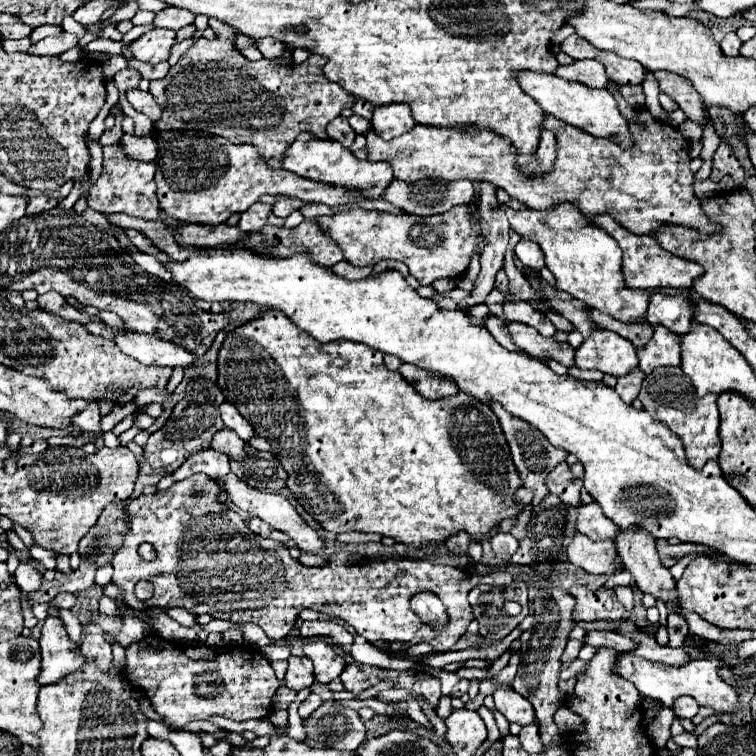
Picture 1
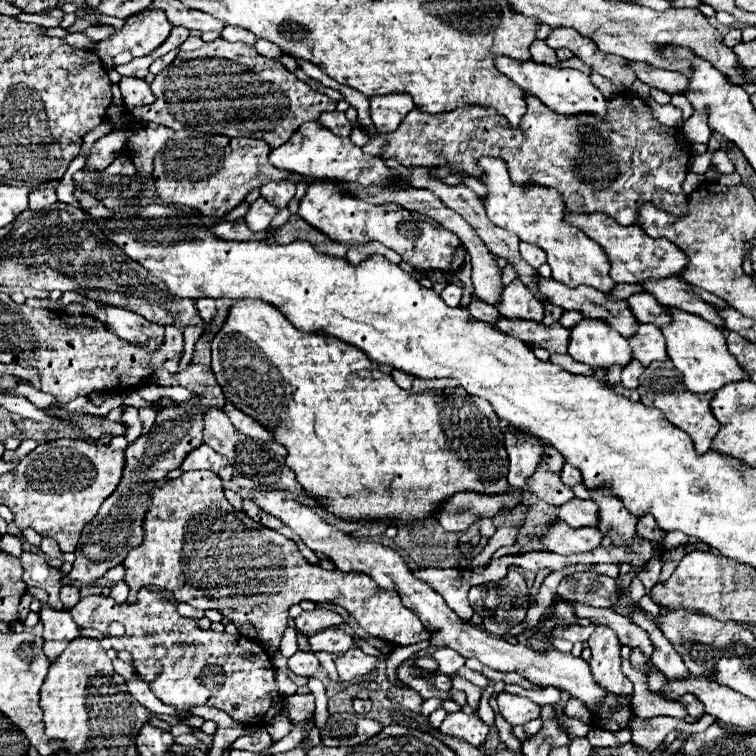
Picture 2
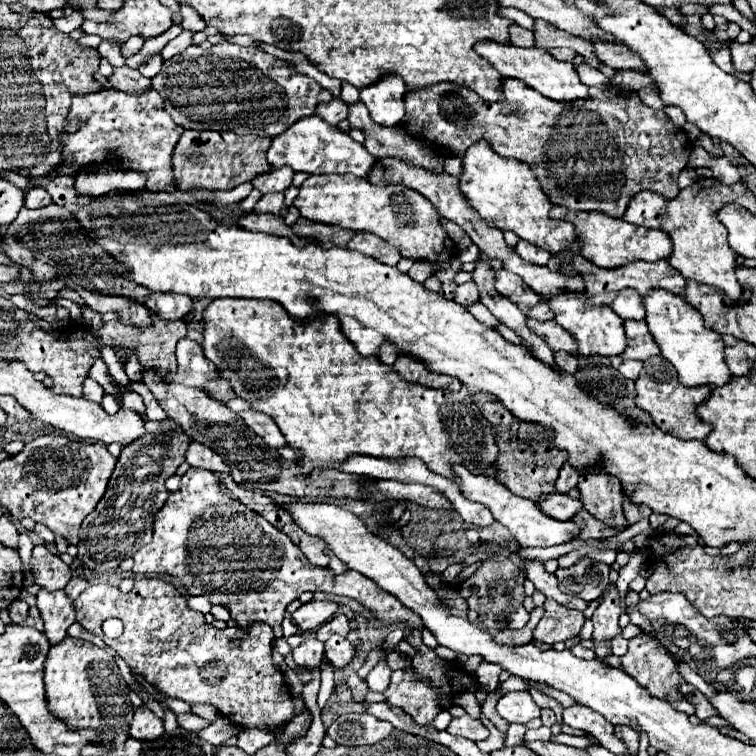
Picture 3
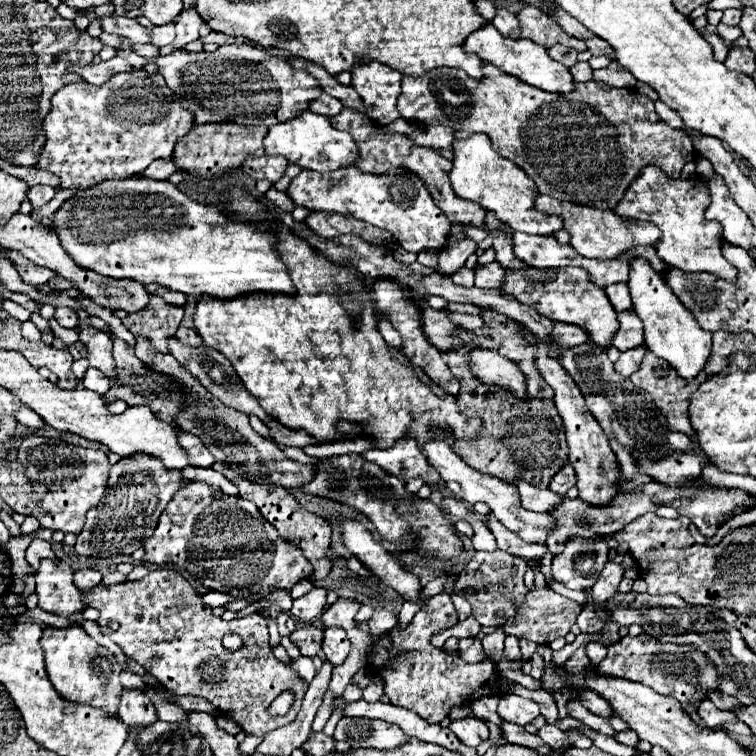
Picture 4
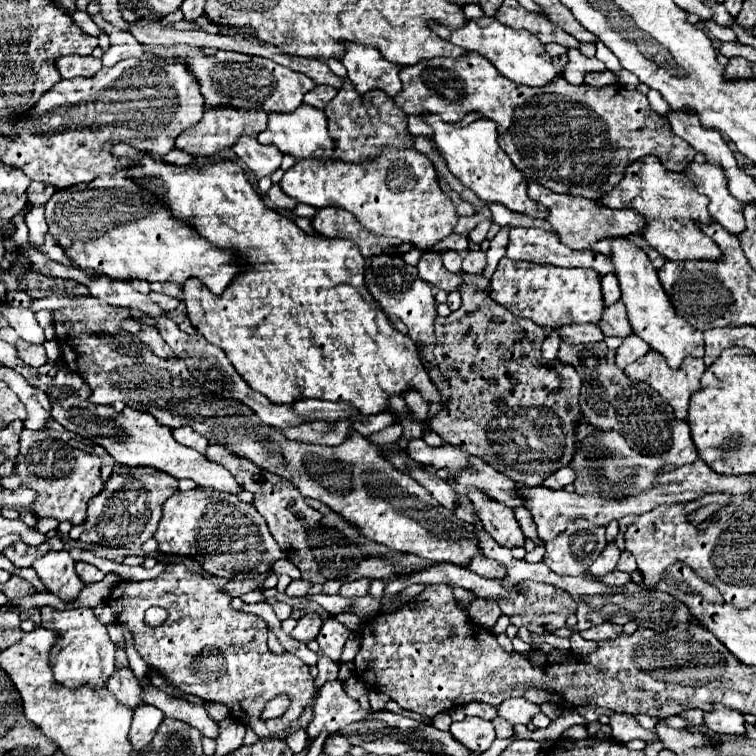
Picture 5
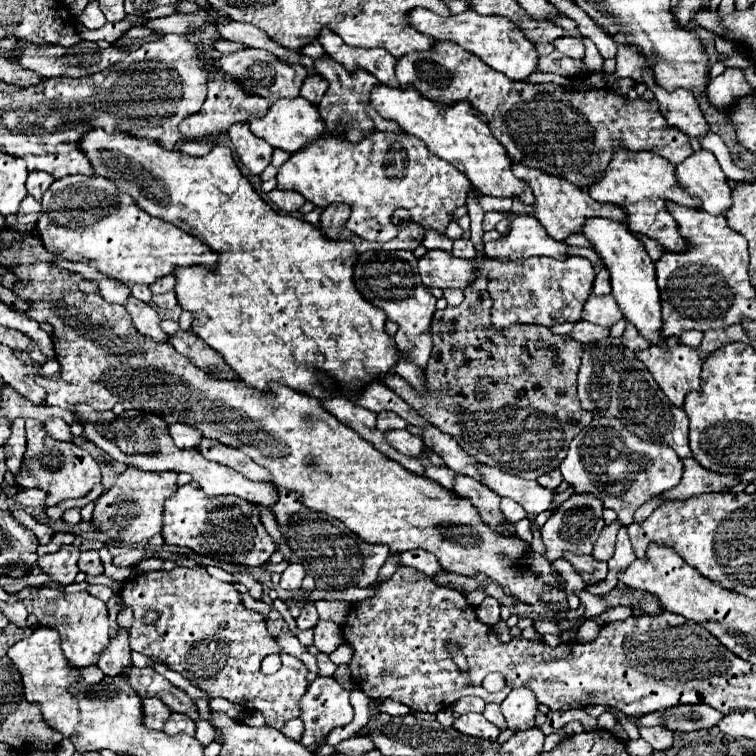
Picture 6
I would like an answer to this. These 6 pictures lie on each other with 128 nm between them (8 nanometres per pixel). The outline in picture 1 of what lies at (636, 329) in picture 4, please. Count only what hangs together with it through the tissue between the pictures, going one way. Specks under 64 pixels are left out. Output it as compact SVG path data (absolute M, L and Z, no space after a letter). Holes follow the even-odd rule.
M656 326L648 346L638 350L638 360L646 376L660 366L680 366L680 336L664 326Z

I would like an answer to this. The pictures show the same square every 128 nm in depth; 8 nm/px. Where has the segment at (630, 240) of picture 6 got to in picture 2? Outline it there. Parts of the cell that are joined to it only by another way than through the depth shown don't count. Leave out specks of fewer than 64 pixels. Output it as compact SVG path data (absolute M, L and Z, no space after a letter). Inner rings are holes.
M670 308L668 312L672 316L672 324L662 328L662 334L668 342L668 356L674 362L674 366L684 374L684 384L690 392L696 392L696 394L716 392L724 384L750 380L748 372L744 372L738 360L728 352L726 336L714 324L708 324L700 316L678 310L678 308Z

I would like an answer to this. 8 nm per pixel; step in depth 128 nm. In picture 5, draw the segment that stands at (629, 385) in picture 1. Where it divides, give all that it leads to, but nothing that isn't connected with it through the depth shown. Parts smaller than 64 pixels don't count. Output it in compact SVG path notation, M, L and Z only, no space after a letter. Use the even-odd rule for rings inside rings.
M632 334L616 350L616 366L624 370L630 362L634 362L634 360L638 360L642 356L646 356L646 342L640 340L636 334Z

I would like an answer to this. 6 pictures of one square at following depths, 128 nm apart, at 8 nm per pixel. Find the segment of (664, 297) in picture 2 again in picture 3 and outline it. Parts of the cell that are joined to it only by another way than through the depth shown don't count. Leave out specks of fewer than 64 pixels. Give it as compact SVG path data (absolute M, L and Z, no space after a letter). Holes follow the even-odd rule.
M576 256L574 266L576 266L576 270L582 272L582 278L584 278L586 290L588 290L588 296L602 294L602 292L618 292L622 288L634 288L642 296L646 296L648 292L652 292L656 288L662 288L662 290L666 290L670 294L676 294L676 296L684 296L684 292L686 292L686 278L680 276L680 272L676 272L666 260L660 260L660 262L654 262L654 264L648 264L648 262L632 262L632 264L626 264L622 268L604 270L604 268L592 266L588 260L582 260L580 256Z

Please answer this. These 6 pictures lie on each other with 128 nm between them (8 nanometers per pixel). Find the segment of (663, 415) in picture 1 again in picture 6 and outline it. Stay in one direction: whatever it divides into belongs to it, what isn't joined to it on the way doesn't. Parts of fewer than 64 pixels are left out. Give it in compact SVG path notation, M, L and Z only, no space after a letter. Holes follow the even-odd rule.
M670 340L668 350L662 350L660 346L650 346L648 350L640 350L638 352L640 362L644 362L644 366L648 368L648 372L654 376L656 384L660 386L660 390L668 396L668 400L674 406L682 406L684 398L688 392L692 390L700 390L700 370L702 370L702 358L696 350L682 346L674 340Z

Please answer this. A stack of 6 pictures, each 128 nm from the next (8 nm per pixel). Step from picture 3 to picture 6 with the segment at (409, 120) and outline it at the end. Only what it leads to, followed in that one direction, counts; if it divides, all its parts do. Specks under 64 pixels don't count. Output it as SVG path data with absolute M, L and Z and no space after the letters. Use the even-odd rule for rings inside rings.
M438 42L430 52L410 52L400 58L396 64L396 78L400 88L414 86L424 98L436 100L438 104L456 104L458 100L466 100L472 108L480 110L500 140L500 144L508 150L512 162L520 162L530 168L538 168L546 174L560 176L582 190L592 186L600 176L608 170L608 162L616 148L626 148L632 152L648 150L666 158L670 164L680 164L684 158L692 154L690 138L676 128L670 128L656 100L628 100L626 96L616 96L614 90L588 90L588 92L566 92L556 84L530 84L530 82L514 82L508 80L502 72L488 68L478 56L472 56L464 48L454 42Z

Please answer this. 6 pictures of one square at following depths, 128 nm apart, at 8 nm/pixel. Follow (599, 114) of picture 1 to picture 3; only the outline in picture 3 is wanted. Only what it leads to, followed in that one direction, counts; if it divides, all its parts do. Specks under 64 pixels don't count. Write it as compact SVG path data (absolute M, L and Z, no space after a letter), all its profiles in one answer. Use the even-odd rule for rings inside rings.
M478 42L476 44L476 52L486 58L504 78L518 78L522 80L526 86L534 88L536 92L540 92L542 96L550 98L550 100L558 100L558 102L574 102L574 100L584 100L590 98L588 86L580 82L576 68L570 62L560 62L556 58L552 58L546 50L540 48L518 48L518 46L504 46L504 44L496 44L496 42Z

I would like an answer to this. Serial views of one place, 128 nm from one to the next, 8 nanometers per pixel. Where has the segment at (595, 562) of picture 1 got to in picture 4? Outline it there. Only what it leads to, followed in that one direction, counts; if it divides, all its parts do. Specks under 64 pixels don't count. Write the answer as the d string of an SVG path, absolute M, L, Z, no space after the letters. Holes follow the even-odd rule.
M432 440L422 448L424 456L428 458L428 462L440 472L442 480L448 484L448 488L452 490L452 494L456 498L460 498L466 504L476 504L476 502L484 502L490 506L492 514L496 516L498 522L502 522L508 530L516 532L524 542L528 544L544 544L548 538L548 532L552 532L552 528L556 528L556 518L552 518L550 514L538 514L538 512L530 512L526 508L522 508L520 504L520 496L514 488L514 484L508 484L504 480L496 480L488 474L480 474L474 468L470 468L468 464L464 464L464 460L442 440Z

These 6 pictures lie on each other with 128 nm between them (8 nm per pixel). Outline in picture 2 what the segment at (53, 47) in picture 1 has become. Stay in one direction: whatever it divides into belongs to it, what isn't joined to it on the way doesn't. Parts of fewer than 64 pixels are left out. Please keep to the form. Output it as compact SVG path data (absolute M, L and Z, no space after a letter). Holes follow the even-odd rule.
M78 32L78 34L68 34L68 36L64 38L64 42L68 42L68 44L74 46L74 48L88 48L88 50L94 50L94 48L96 48L96 42L88 40L82 32Z

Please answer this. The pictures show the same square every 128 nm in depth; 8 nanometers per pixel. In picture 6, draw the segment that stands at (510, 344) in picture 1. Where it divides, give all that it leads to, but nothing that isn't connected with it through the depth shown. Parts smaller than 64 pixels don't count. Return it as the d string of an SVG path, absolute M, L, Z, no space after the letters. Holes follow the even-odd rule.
M428 230L428 232L426 232L426 238L424 238L422 244L424 244L428 250L438 248L438 250L444 250L444 252L452 252L452 240L446 238L446 236L442 236L442 234L438 234L438 232L434 232L434 230Z

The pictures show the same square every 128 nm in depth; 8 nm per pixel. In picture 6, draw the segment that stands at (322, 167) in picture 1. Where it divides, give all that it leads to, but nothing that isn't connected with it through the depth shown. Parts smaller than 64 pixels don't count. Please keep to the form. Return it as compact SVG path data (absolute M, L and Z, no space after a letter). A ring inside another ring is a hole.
M280 98L276 100L268 114L264 118L254 118L250 120L250 130L254 132L254 136L266 140L270 146L274 148L280 148L284 152L298 152L302 150L304 146L312 144L316 138L320 138L324 134L324 120L318 112L318 106L314 106L312 102L304 100L304 98Z

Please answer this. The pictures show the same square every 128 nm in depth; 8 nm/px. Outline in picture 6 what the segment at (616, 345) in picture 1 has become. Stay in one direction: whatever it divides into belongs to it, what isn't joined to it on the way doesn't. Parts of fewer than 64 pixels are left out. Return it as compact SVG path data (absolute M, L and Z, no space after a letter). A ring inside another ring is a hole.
M572 256L564 262L554 258L526 258L526 260L494 260L482 258L478 274L490 276L488 292L492 294L492 324L502 330L518 322L556 326L564 322L578 322L584 302L592 294L592 280L596 270L590 260Z

